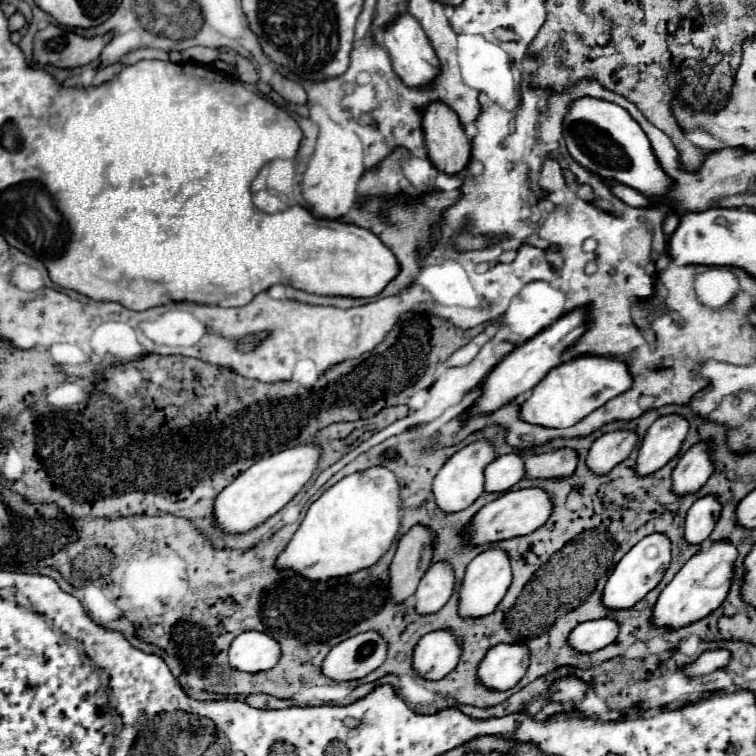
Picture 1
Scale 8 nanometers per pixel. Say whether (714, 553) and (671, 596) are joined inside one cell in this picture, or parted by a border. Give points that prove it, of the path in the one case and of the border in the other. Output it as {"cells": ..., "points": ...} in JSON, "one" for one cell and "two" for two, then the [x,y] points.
{"cells":"one","points":[[688,580]]}

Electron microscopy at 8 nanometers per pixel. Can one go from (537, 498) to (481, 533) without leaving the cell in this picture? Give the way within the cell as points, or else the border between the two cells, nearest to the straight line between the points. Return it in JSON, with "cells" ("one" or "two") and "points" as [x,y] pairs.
{"cells":"one","points":[[509,512]]}

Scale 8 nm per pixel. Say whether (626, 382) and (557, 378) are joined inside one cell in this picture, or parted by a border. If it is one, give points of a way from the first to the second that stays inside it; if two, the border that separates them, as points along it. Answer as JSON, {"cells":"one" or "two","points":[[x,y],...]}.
{"cells":"one","points":[[600,381],[592,388],[554,389]]}

